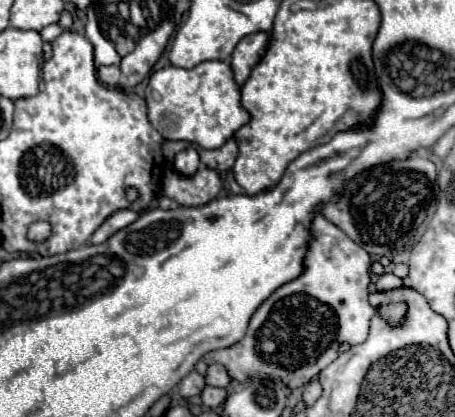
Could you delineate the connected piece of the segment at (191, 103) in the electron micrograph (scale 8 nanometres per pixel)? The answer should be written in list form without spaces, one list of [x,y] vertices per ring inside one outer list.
[[[219,60],[201,62],[191,70],[167,66],[153,72],[145,90],[145,102],[149,122],[165,140],[183,140],[205,150],[221,148],[225,140],[233,138],[237,128],[249,122],[249,114],[241,106],[241,90],[233,80],[231,66]]]

